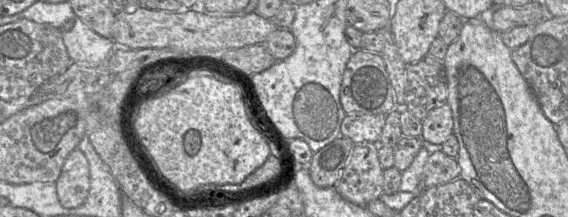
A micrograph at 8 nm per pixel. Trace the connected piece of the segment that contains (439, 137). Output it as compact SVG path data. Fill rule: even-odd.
M445 103L429 112L422 120L421 139L424 145L442 145L453 134L453 116L450 106Z

